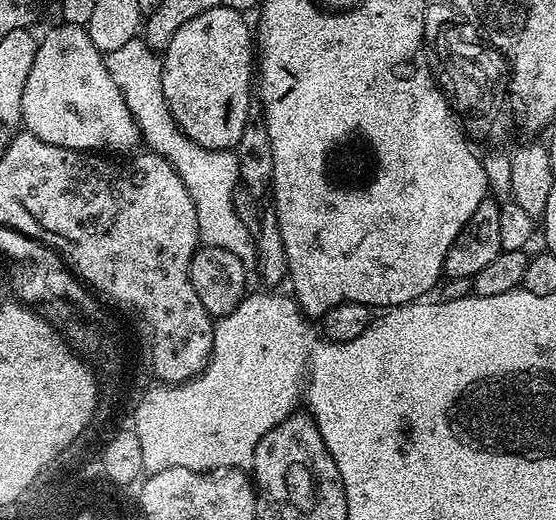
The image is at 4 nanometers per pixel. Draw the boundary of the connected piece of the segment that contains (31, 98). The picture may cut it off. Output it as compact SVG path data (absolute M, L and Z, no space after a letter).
M59 24L38 42L38 53L26 88L22 88L20 116L25 131L46 144L81 152L135 151L141 145L140 129L114 84L104 63L105 55L94 48L87 29Z

